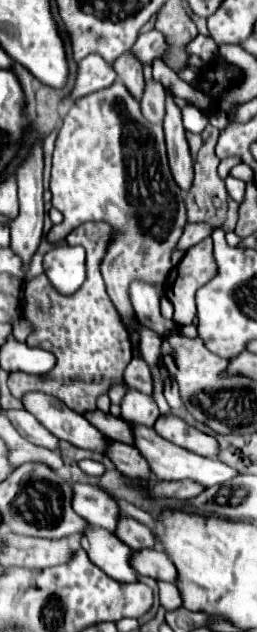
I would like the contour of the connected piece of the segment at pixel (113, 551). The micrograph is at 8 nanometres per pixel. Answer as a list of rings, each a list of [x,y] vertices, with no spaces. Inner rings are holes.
[[[90,526],[82,534],[80,544],[90,556],[90,560],[108,576],[112,576],[118,582],[136,582],[138,574],[130,566],[132,550],[126,544],[122,544],[112,532]]]

